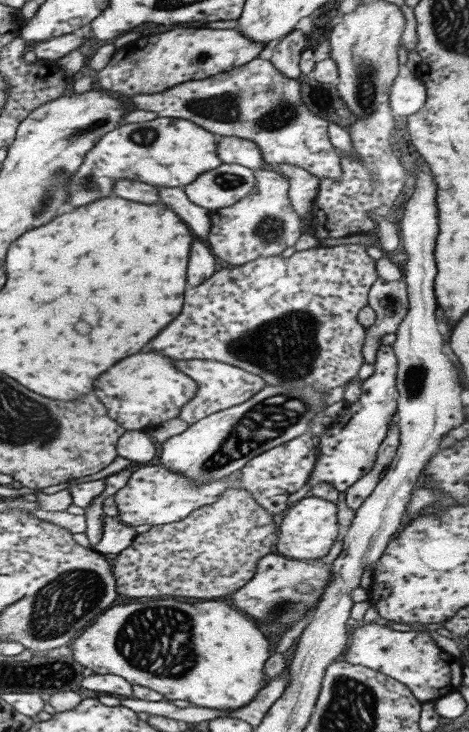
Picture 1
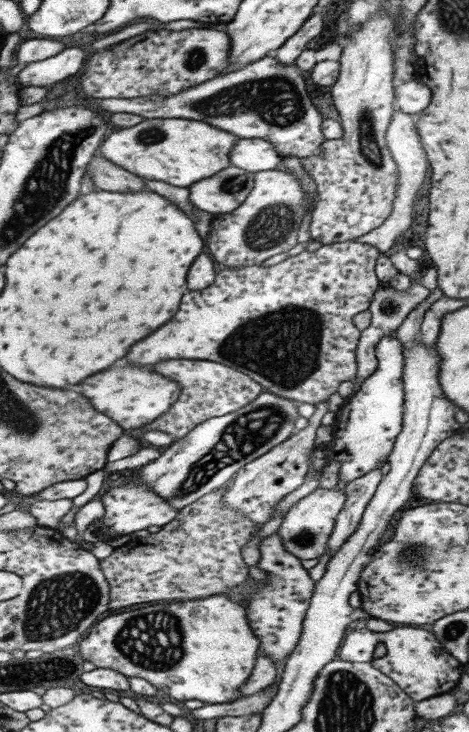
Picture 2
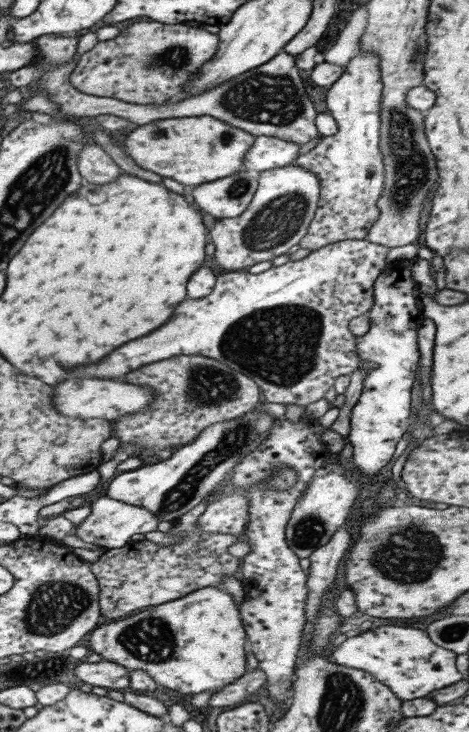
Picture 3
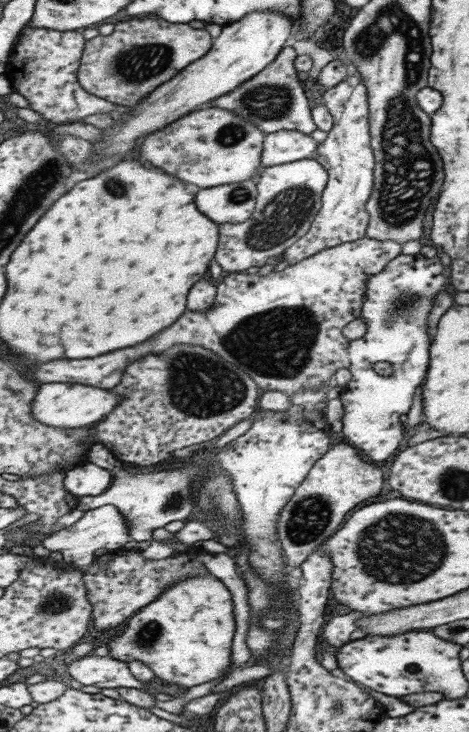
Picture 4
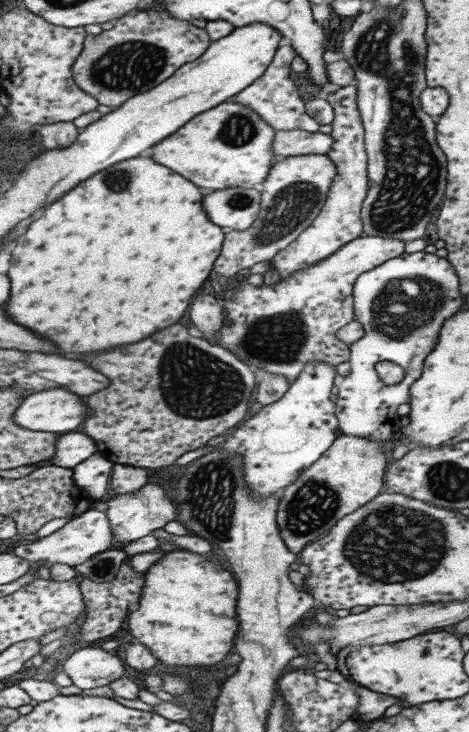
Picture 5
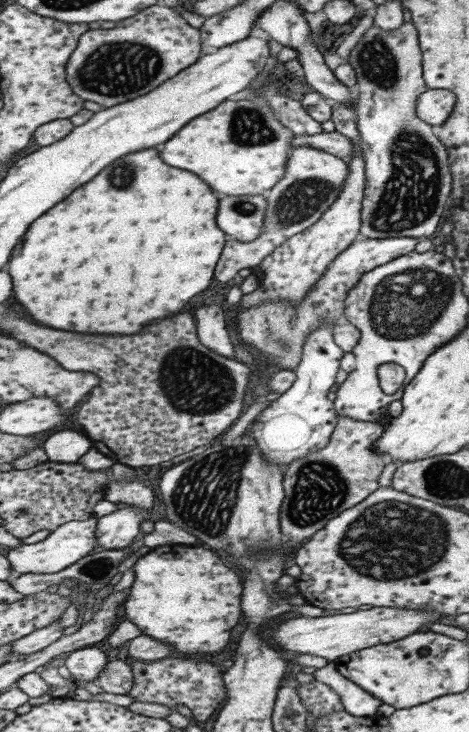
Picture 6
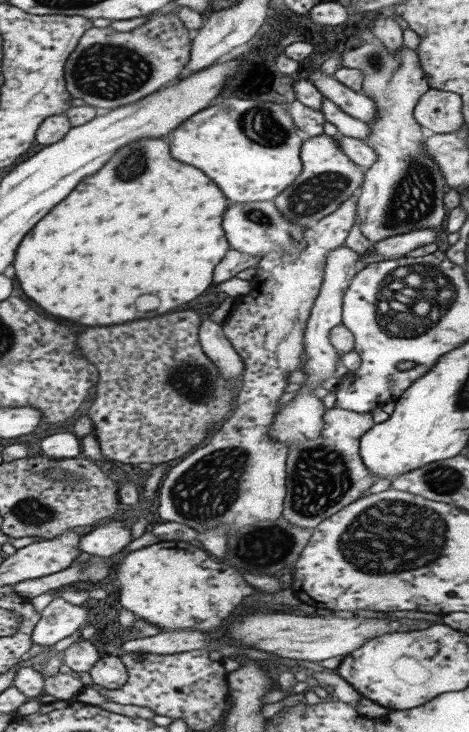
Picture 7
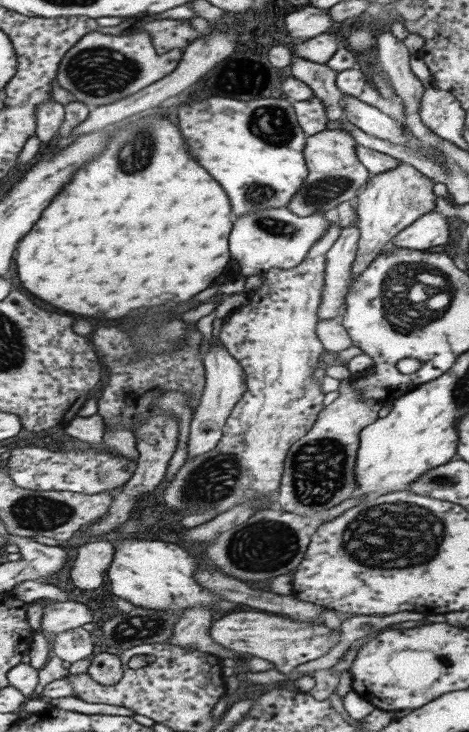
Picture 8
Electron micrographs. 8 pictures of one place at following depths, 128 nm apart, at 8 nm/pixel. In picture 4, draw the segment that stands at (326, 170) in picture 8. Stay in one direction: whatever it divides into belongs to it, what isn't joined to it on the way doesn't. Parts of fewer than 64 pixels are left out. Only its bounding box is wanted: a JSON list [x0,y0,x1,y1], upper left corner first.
[214,157,328,273]

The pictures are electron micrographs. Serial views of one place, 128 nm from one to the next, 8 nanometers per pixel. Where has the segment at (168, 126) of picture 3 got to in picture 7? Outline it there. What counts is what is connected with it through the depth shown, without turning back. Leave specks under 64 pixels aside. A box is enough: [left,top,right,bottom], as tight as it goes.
[170,98,302,203]

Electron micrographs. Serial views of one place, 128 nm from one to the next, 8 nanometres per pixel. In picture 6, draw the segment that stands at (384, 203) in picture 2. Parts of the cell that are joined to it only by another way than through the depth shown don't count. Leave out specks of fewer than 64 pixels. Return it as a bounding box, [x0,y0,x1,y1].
[237,102,366,312]

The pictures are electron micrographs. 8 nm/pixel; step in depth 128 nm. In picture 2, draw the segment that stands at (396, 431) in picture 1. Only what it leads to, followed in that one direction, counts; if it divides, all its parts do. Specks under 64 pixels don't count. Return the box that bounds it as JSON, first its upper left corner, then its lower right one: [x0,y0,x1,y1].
[326,461,385,558]

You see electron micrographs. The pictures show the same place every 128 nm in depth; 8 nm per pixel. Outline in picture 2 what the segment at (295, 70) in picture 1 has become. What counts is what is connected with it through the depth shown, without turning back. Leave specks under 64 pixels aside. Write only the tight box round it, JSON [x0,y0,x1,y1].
[276,13,324,64]

